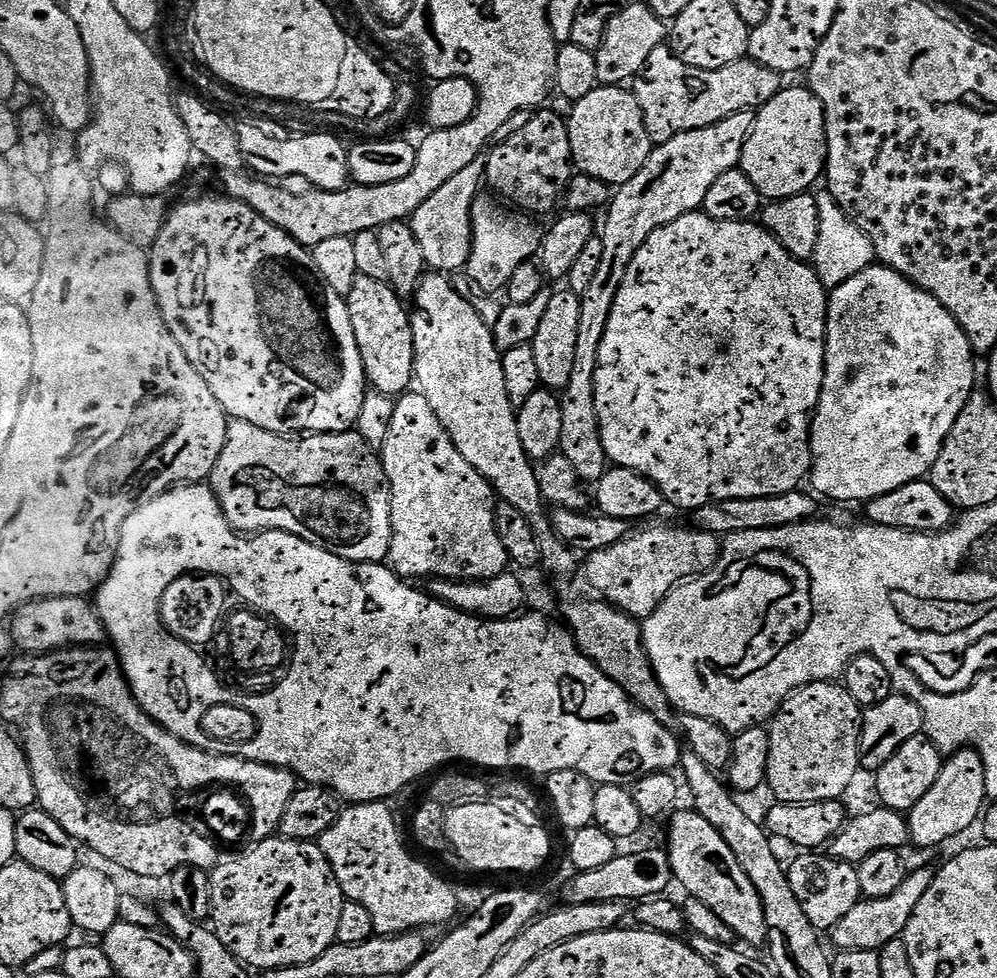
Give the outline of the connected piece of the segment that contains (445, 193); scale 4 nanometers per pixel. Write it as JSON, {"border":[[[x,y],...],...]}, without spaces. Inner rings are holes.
{"border":[[[480,155],[466,166],[461,173],[454,174],[448,182],[436,190],[418,210],[409,217],[408,223],[414,230],[414,236],[422,247],[425,265],[433,271],[452,274],[472,258],[472,222],[471,208],[481,193],[484,179],[487,177],[488,160]]]}

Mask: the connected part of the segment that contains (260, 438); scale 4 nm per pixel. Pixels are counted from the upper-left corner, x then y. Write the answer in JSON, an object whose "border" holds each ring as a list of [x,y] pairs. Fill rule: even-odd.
{"border":[[[232,420],[228,425],[226,446],[218,458],[210,477],[210,487],[220,499],[224,516],[231,522],[232,527],[241,534],[257,532],[285,532],[294,534],[314,546],[322,546],[330,554],[338,554],[338,558],[346,558],[359,564],[378,564],[388,560],[388,551],[392,545],[392,490],[388,486],[388,476],[384,473],[384,465],[377,449],[367,444],[360,433],[355,430],[347,432],[322,432],[319,434],[304,434],[299,438],[282,436],[279,432],[267,432],[250,422]]]}

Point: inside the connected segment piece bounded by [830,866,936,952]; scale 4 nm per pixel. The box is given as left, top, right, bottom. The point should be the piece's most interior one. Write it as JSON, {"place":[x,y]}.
{"place":[872,923]}

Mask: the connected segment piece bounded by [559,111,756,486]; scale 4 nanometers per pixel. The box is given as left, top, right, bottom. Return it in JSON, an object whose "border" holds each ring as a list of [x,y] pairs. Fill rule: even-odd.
{"border":[[[739,112],[730,114],[722,122],[714,126],[706,126],[698,130],[690,130],[670,138],[670,142],[657,144],[646,158],[642,170],[630,178],[630,182],[619,185],[606,209],[604,224],[602,220],[602,262],[594,273],[594,279],[590,281],[590,287],[586,294],[580,297],[582,314],[578,317],[578,343],[574,350],[574,370],[570,373],[570,382],[562,390],[560,405],[562,406],[562,442],[560,443],[559,455],[564,456],[569,462],[574,462],[574,470],[578,470],[578,478],[585,485],[595,485],[597,480],[606,474],[610,467],[610,461],[606,450],[602,446],[602,434],[598,426],[598,406],[594,404],[594,378],[598,370],[598,350],[602,346],[602,338],[606,334],[606,322],[610,322],[610,310],[614,310],[614,298],[618,298],[618,290],[622,286],[622,278],[626,278],[626,270],[638,254],[642,242],[654,234],[662,226],[682,218],[688,212],[699,212],[704,207],[706,193],[710,186],[714,186],[714,178],[718,178],[727,172],[735,172],[739,169],[740,159],[744,143],[748,133],[752,131],[756,121],[756,112]]]}

